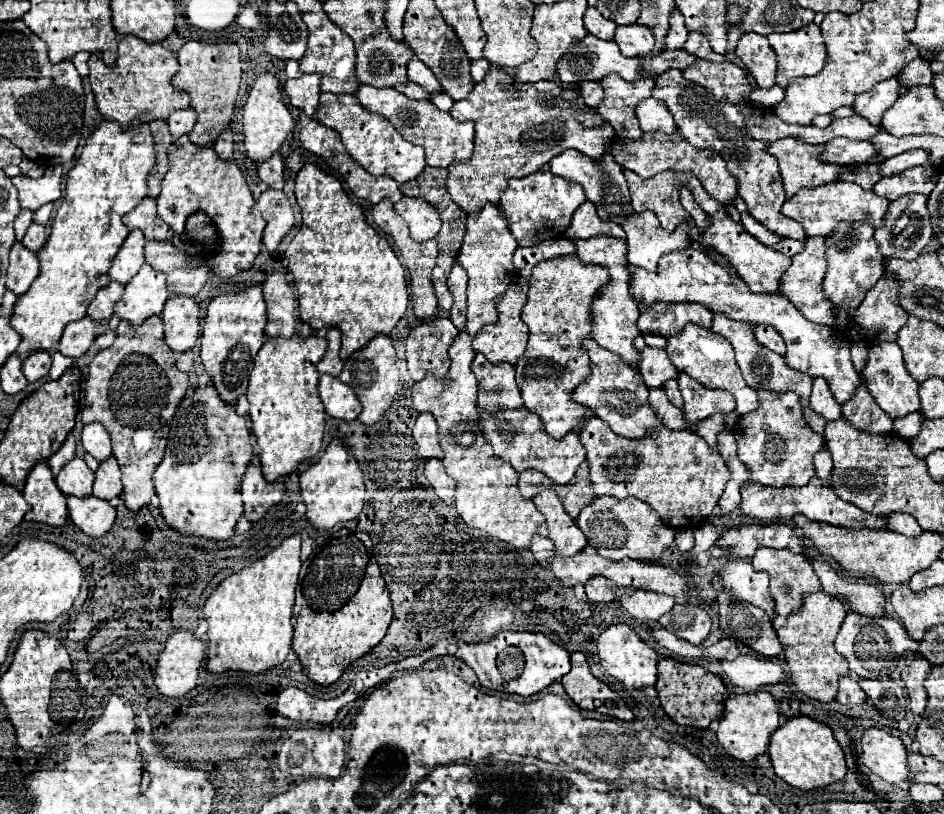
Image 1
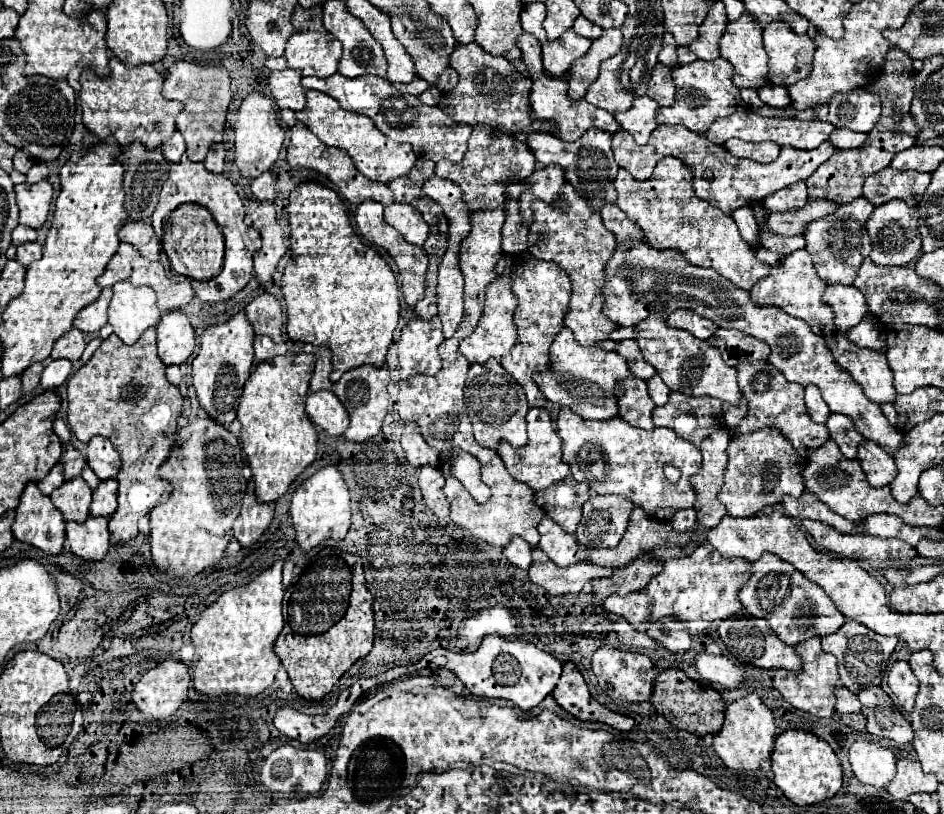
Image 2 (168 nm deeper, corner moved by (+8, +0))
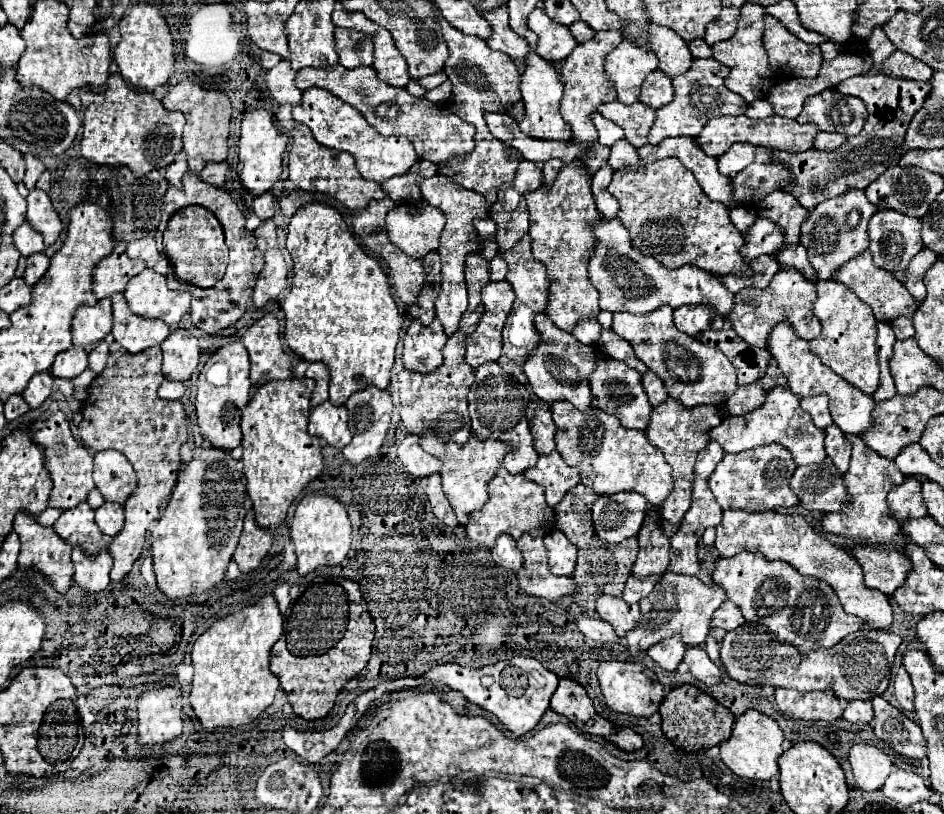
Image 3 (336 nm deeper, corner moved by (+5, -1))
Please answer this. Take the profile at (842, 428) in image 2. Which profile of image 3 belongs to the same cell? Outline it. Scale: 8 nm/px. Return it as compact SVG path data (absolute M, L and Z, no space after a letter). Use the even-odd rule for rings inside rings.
M832 424L826 428L826 454L834 462L834 466L846 474L848 472L848 462L850 462L850 442L846 440L844 432Z

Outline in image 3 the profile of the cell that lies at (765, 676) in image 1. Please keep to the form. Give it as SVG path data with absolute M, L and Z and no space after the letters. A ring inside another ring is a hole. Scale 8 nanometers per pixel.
M690 646L690 648L686 648L684 662L688 664L690 674L696 680L700 680L700 682L704 682L708 686L718 684L720 678L722 678L722 670L708 658L708 654L704 652L702 646Z

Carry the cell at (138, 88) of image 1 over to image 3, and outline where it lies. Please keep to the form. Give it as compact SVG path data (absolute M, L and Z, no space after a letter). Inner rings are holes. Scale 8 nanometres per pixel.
M112 74L106 82L104 94L80 92L82 104L82 142L80 152L88 162L98 166L110 166L114 170L126 166L136 178L144 178L148 172L166 168L174 156L182 150L182 112L168 112L154 98L152 92L130 88L120 74Z

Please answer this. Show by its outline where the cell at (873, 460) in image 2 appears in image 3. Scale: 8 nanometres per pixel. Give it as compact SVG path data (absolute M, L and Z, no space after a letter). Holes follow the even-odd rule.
M846 434L848 442L852 444L852 460L850 470L846 472L846 490L850 492L850 500L842 504L840 512L826 514L822 520L822 526L826 532L832 532L836 536L852 538L852 540L866 540L872 544L890 544L890 540L896 540L900 536L900 526L892 518L886 496L888 492L904 482L904 474L898 472L898 466L893 460L888 460L872 452L860 436Z

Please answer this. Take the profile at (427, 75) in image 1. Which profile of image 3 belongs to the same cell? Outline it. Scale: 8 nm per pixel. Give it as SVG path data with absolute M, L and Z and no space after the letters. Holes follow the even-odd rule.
M360 12L340 14L338 26L364 32L372 40L372 44L374 44L372 68L376 70L378 78L382 78L386 84L398 86L398 88L408 84L410 74L408 74L408 68L406 68L406 62L404 62L402 54L398 52L398 48L394 46L394 40L392 40L392 36L386 28L380 28L372 20L364 18L364 14L360 14Z

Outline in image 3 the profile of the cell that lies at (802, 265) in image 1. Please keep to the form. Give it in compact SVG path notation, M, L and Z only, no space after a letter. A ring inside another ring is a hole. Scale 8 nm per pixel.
M782 268L782 270L776 272L776 276L772 278L772 282L770 282L768 288L764 288L764 290L760 290L760 288L744 288L744 290L740 290L740 292L734 296L734 308L730 310L728 320L730 320L730 324L732 324L732 330L734 330L744 342L748 342L748 344L752 344L752 346L758 346L758 348L768 348L768 336L770 336L772 328L774 328L776 324L780 324L780 322L788 322L788 324L794 328L794 332L796 332L798 338L812 340L812 338L820 336L820 320L818 320L818 318L814 316L814 312L812 312L814 298L816 298L816 284L808 282L808 280L806 280L798 270L794 270L794 268Z

